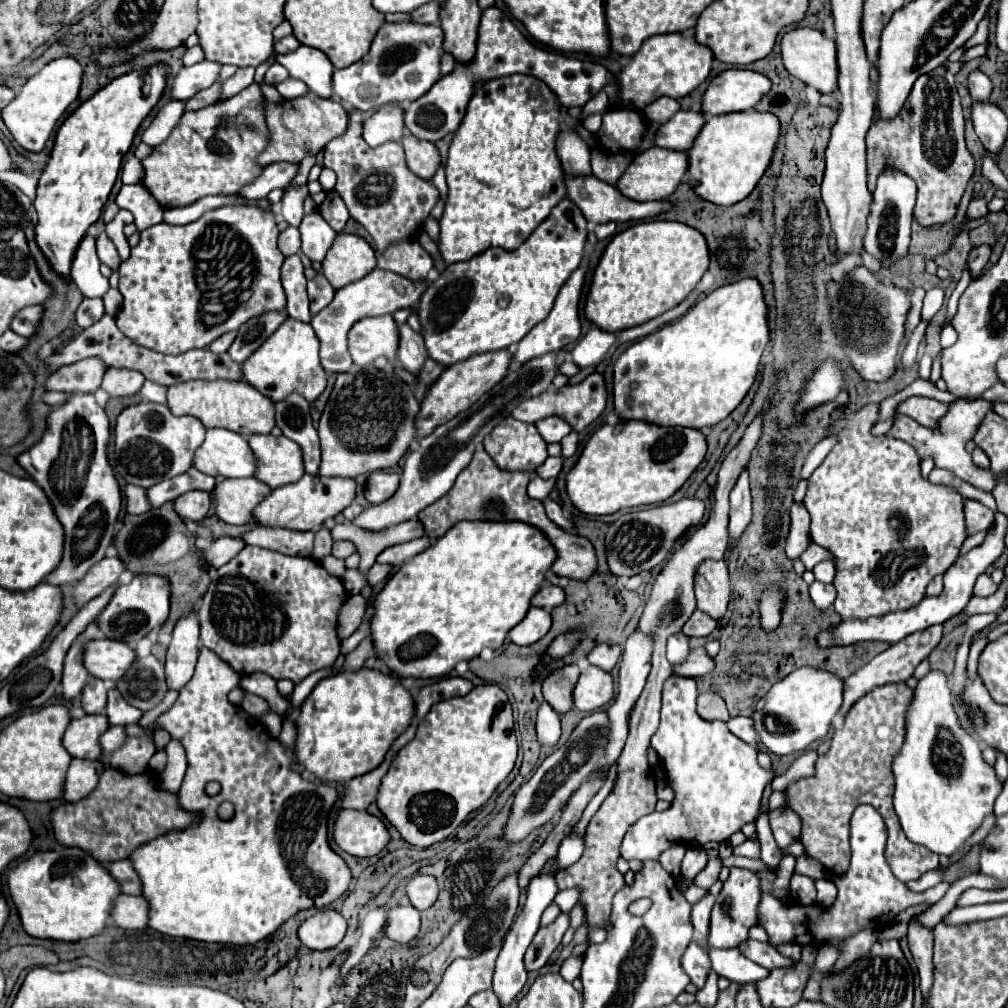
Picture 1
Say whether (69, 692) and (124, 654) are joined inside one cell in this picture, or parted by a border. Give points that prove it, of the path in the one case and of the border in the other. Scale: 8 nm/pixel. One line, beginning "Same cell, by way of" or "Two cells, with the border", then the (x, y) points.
Two cells, with the border (89, 641), (88, 643), (86, 643), (85, 646), (83, 662), (84, 667), (88, 670), (88, 673), (90, 673), (91, 676)

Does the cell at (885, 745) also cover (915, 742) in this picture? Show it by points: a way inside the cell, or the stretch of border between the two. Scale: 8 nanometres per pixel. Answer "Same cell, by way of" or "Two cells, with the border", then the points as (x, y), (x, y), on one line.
Two cells, with the border (914, 689), (913, 699), (907, 712), (905, 741), (901, 746), (900, 752), (893, 758), (892, 763), (894, 780), (893, 800)

